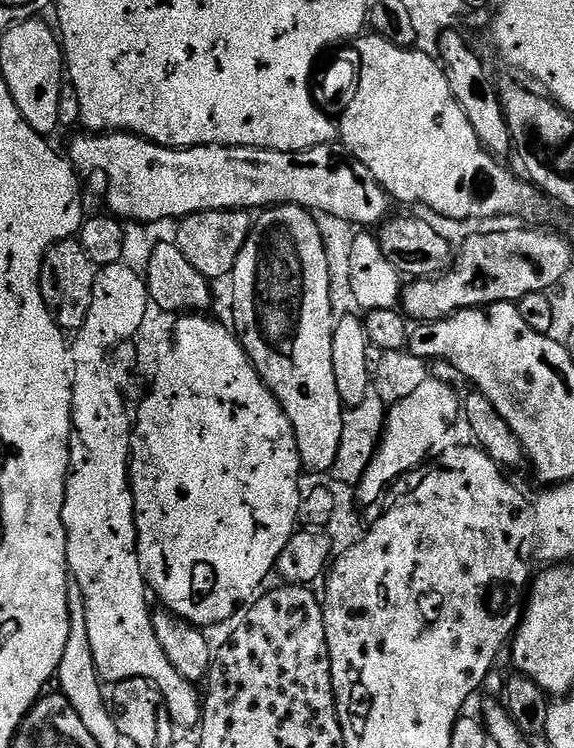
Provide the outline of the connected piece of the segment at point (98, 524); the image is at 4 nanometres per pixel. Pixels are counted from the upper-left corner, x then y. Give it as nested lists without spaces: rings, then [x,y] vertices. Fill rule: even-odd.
[[[124,262],[105,264],[97,271],[90,314],[84,327],[75,333],[70,344],[74,390],[72,453],[68,459],[68,485],[62,506],[62,522],[66,526],[68,543],[68,571],[71,579],[76,580],[78,586],[82,586],[82,598],[86,602],[86,628],[90,633],[90,650],[94,650],[94,666],[101,681],[115,686],[135,676],[146,678],[151,684],[156,684],[163,694],[164,704],[168,708],[173,725],[177,729],[196,730],[204,719],[202,692],[197,685],[186,682],[186,678],[182,678],[182,674],[178,674],[178,670],[170,666],[170,658],[162,654],[162,642],[158,642],[158,634],[152,621],[153,609],[148,608],[150,589],[144,581],[144,572],[140,569],[136,549],[136,507],[130,487],[134,420],[121,385],[118,380],[116,384],[115,378],[112,377],[114,368],[110,363],[110,353],[120,343],[133,339],[142,324],[142,318],[145,317],[149,299],[145,277],[141,273],[139,276],[134,269],[127,268],[126,265]]]

